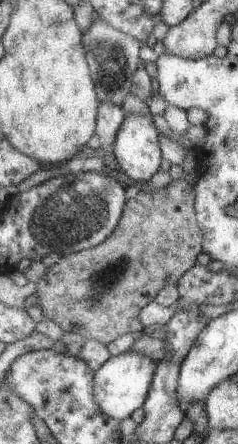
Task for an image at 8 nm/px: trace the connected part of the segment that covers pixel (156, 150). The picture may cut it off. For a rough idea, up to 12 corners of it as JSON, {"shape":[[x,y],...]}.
{"shape":[[125,113],[112,143],[119,169],[149,180],[163,157],[150,113]]}

